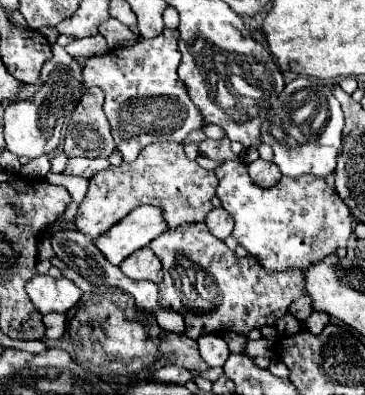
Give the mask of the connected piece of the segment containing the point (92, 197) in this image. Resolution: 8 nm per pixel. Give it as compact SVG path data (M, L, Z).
M154 143L144 147L134 163L108 167L104 171L98 171L90 179L88 193L78 207L74 225L86 237L98 239L102 233L106 233L112 225L116 225L142 203L158 205L164 211L168 227L200 223L212 209L216 185L216 175L208 169L202 169L196 161L190 161L184 155L180 143Z

